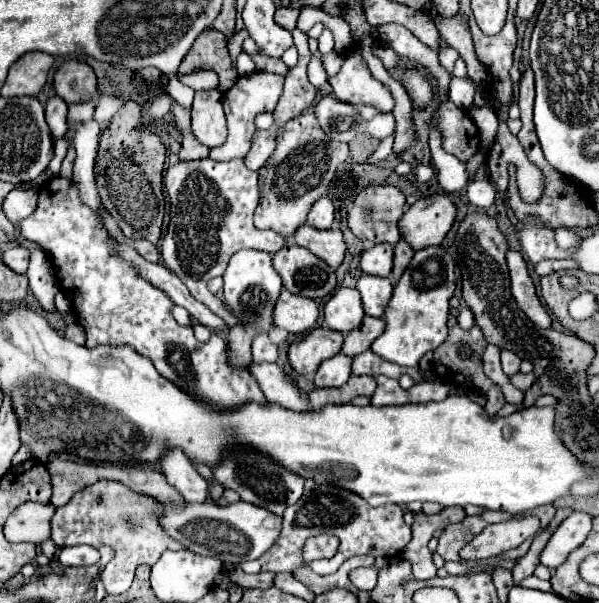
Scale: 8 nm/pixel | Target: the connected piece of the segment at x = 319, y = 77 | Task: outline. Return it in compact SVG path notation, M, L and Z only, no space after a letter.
M317 51L315 54L312 54L308 65L308 67L310 67L309 79L311 83L318 89L328 80L321 62L321 56L322 54L319 51Z

